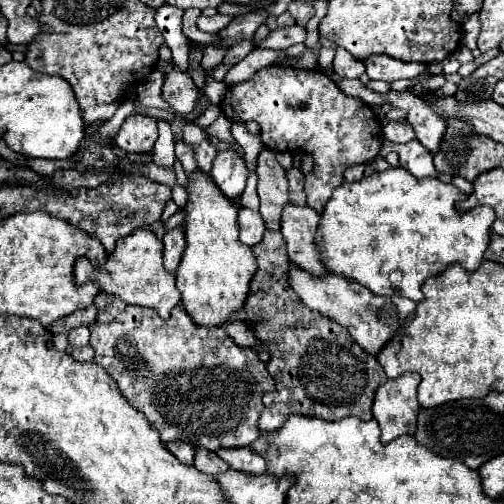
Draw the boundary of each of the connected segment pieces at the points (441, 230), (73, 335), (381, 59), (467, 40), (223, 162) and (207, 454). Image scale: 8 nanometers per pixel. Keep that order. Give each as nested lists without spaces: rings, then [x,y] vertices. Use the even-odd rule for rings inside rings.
[[[403,167],[373,173],[371,177],[355,183],[345,181],[333,191],[333,197],[327,201],[321,215],[317,243],[323,263],[331,273],[357,281],[375,295],[401,295],[419,303],[423,299],[421,287],[427,279],[439,275],[451,263],[459,263],[467,271],[475,271],[489,247],[491,225],[495,221],[493,207],[479,205],[471,211],[457,211],[455,203],[461,199],[463,193],[455,185],[441,183],[437,177],[417,179]]]
[[[79,327],[77,331],[69,333],[69,345],[71,347],[83,347],[89,343],[89,329],[87,327]]]
[[[375,55],[369,61],[363,61],[367,67],[369,79],[379,79],[393,83],[397,79],[417,79],[423,75],[425,65],[423,63],[405,63],[397,61],[389,55]]]
[[[471,15],[471,17],[469,17],[465,23],[463,23],[461,31],[463,31],[463,45],[467,45],[471,51],[473,51],[473,49],[477,49],[477,35],[479,35],[479,17],[477,17],[477,15]]]
[[[229,149],[217,153],[217,157],[213,161],[213,169],[211,169],[213,181],[217,183],[221,193],[229,199],[235,199],[237,195],[243,193],[247,173],[249,171],[245,167],[245,161]]]
[[[197,447],[197,459],[193,463],[193,467],[201,473],[207,473],[207,475],[219,475],[219,473],[225,473],[229,469],[229,465],[213,451],[205,451],[205,447]]]

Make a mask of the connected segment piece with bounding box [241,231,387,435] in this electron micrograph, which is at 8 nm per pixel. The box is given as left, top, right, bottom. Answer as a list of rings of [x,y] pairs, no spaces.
[[[265,231],[263,241],[257,243],[253,251],[259,269],[253,275],[249,299],[241,309],[241,317],[259,337],[255,351],[271,353],[267,367],[275,379],[275,391],[263,395],[265,409],[259,419],[259,433],[281,429],[293,413],[325,421],[339,421],[349,415],[369,421],[373,417],[371,405],[375,391],[387,381],[383,367],[351,339],[345,327],[311,311],[293,295],[287,277],[291,259],[279,231]]]

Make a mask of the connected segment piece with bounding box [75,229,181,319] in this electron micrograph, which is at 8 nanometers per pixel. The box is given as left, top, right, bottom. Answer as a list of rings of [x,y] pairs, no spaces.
[[[149,229],[133,231],[125,239],[117,241],[113,255],[107,257],[107,263],[99,269],[89,259],[79,259],[75,263],[75,279],[83,283],[87,279],[97,279],[105,293],[113,293],[127,303],[155,309],[163,319],[169,319],[171,309],[181,303],[181,293],[175,287],[175,273],[169,273],[163,267],[163,241]]]

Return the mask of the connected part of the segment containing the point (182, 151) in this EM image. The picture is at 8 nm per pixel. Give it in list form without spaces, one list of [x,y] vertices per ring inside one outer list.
[[[177,141],[175,143],[175,155],[181,161],[183,169],[187,175],[191,175],[193,171],[197,171],[197,161],[195,161],[195,151],[191,145],[187,145],[185,141]]]

